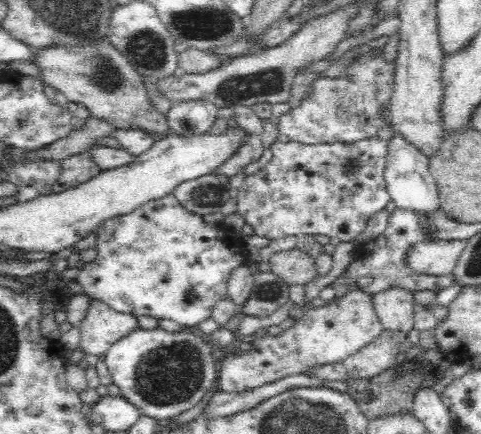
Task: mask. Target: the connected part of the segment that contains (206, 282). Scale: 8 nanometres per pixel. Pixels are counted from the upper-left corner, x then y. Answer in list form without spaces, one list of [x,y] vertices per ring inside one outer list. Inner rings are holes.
[[[172,193],[165,195],[165,197],[160,197],[159,199],[146,201],[143,205],[138,205],[137,209],[133,209],[133,211],[130,211],[129,213],[102,221],[97,227],[92,229],[91,233],[93,233],[94,239],[93,251],[96,253],[95,259],[87,265],[82,265],[82,269],[75,280],[82,286],[83,293],[104,301],[109,307],[112,307],[117,311],[130,313],[135,317],[147,315],[147,317],[155,317],[157,320],[171,319],[171,321],[183,325],[184,328],[193,327],[193,325],[199,325],[199,323],[207,321],[212,313],[213,307],[220,301],[226,299],[228,295],[229,278],[237,271],[237,269],[243,269],[247,265],[247,246],[240,239],[238,233],[234,232],[229,226],[224,225],[223,223],[215,225],[207,223],[203,218],[203,215],[191,213],[188,209],[185,209]]]

